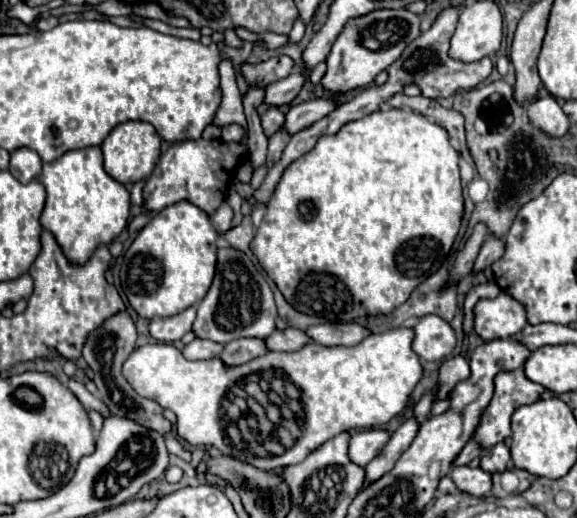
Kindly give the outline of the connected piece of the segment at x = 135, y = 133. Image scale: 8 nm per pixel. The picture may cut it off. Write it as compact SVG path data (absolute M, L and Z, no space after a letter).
M124 122L118 124L108 138L102 142L102 152L104 152L104 170L118 182L122 184L134 184L140 180L146 180L158 158L160 158L160 146L162 138L158 136L156 128L148 122Z

